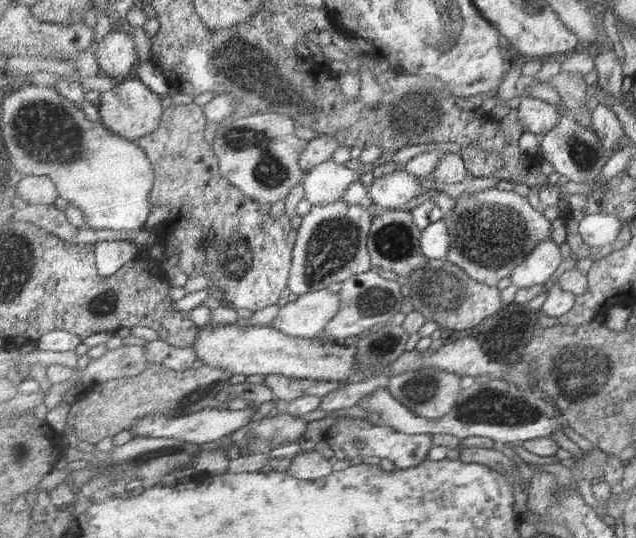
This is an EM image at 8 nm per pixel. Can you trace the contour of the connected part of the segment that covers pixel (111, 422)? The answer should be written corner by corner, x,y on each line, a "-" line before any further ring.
152,364
138,376
128,376
106,381
86,388
72,404
68,414
68,424
72,425
79,441
96,444
108,436
116,436
122,430
129,430
146,416
174,415
190,412
182,408
184,398
188,398
198,388
214,387
232,378
232,373
220,368
202,365
197,369
176,371
164,365

